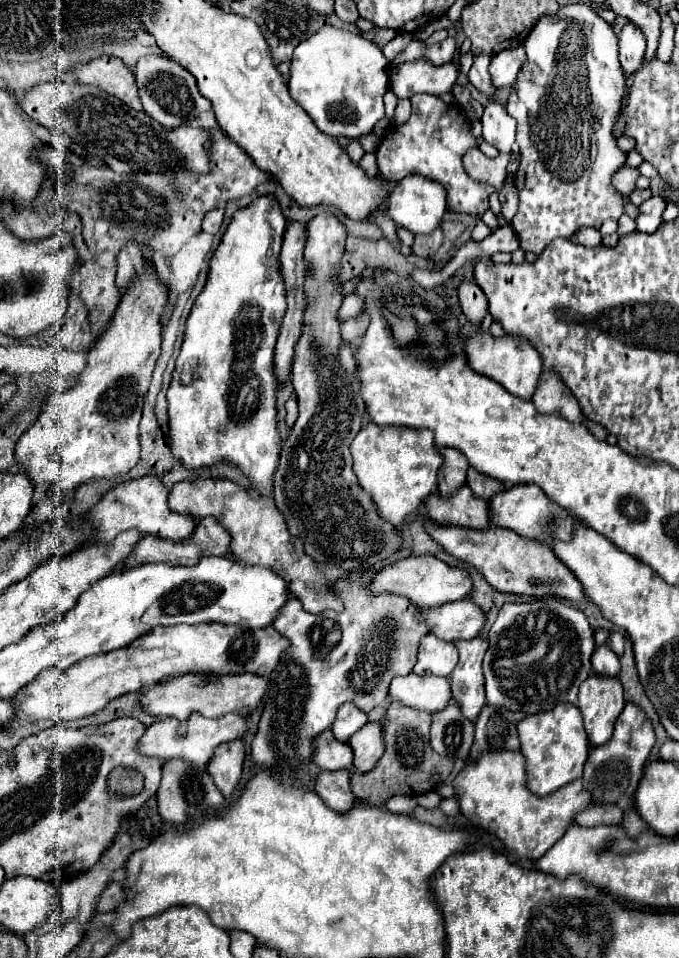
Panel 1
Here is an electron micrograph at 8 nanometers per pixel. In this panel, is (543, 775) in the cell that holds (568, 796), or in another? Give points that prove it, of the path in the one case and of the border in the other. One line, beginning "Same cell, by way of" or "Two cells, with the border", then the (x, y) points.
Two cells, with the border (536, 795), (538, 795), (539, 797), (546, 797), (547, 795), (550, 795), (551, 793), (558, 791), (560, 788), (566, 787), (575, 779), (578, 779)

